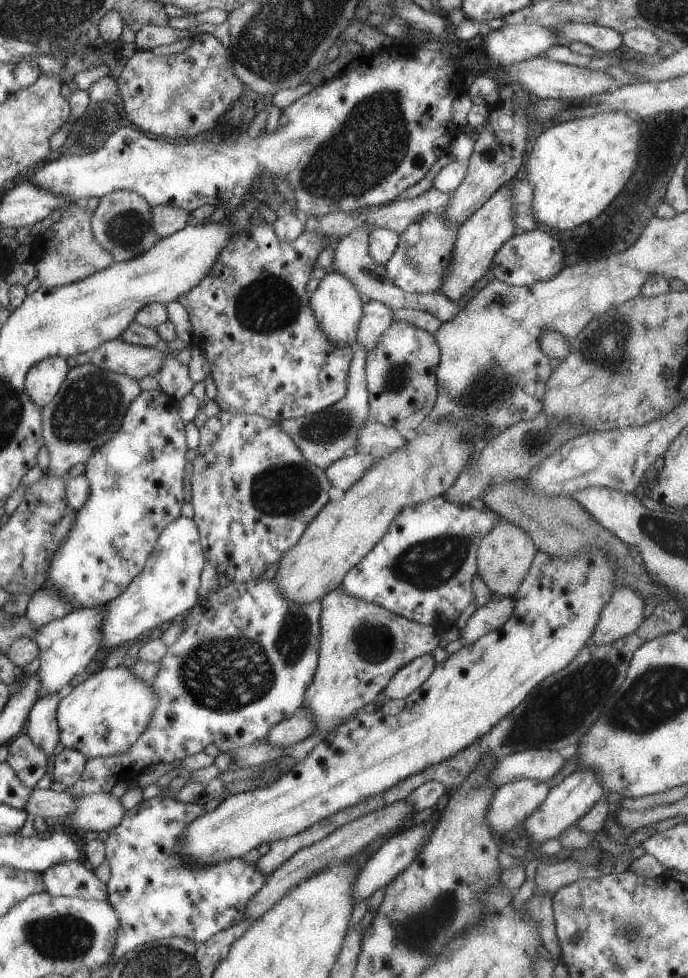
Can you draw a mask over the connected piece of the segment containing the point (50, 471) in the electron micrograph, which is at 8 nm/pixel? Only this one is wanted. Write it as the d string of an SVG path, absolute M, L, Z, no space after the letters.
M91 362L69 368L55 396L45 403L40 410L41 436L44 446L48 448L49 461L43 475L65 477L73 464L86 460L120 427L122 415L129 403L141 392L139 384L127 375L107 372Z

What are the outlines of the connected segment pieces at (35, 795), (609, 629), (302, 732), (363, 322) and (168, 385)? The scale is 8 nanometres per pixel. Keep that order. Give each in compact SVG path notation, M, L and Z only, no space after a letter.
M33 788L30 797L24 806L25 812L33 817L59 818L59 816L70 816L75 812L76 796L65 791L57 792L51 789Z
M617 587L600 610L590 642L611 644L633 632L643 618L644 600L631 587Z
M297 709L293 716L273 725L266 734L265 743L286 747L301 742L316 728L307 709Z
M368 301L363 304L356 332L356 343L363 345L363 348L366 348L366 352L371 350L379 335L393 319L392 309L379 301Z
M162 343L158 347L164 354L163 364L156 375L158 384L171 398L175 398L178 402L190 392L194 382L191 382L187 368L171 357Z

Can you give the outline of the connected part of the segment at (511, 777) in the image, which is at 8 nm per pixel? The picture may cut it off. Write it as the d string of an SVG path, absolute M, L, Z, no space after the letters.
M527 749L501 757L491 768L488 780L500 787L521 779L546 781L555 775L565 760L557 753L545 749Z

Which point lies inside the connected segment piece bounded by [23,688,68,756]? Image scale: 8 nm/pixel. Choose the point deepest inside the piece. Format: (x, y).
(40, 726)

